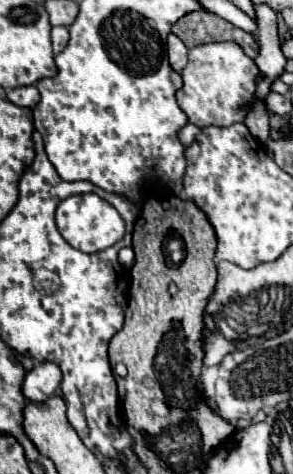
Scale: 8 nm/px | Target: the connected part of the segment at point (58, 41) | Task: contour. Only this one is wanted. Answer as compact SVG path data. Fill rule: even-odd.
M54 26L52 28L52 46L54 46L54 54L60 54L66 44L68 44L68 28L66 26Z

